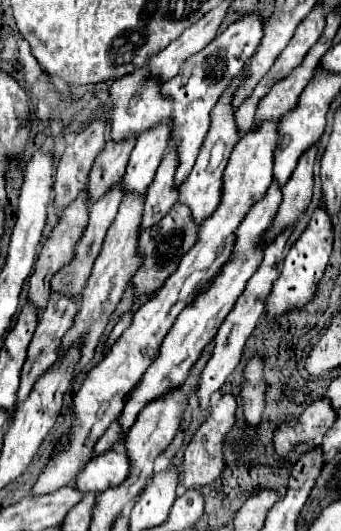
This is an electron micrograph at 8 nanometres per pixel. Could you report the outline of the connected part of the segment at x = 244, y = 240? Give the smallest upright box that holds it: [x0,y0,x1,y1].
[117,183,281,433]

